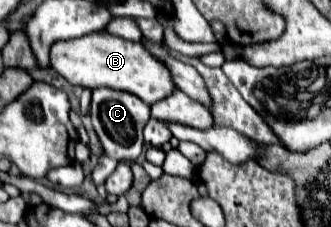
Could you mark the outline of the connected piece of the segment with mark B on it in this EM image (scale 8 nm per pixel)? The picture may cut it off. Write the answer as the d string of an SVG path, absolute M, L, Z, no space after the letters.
M107 31L99 33L89 33L79 39L69 39L69 41L55 41L51 45L51 63L53 69L65 77L73 85L89 87L89 89L99 89L99 87L109 87L117 91L127 91L147 105L153 105L155 101L165 99L173 91L171 75L169 69L151 57L141 43L133 43L115 35L109 35Z

